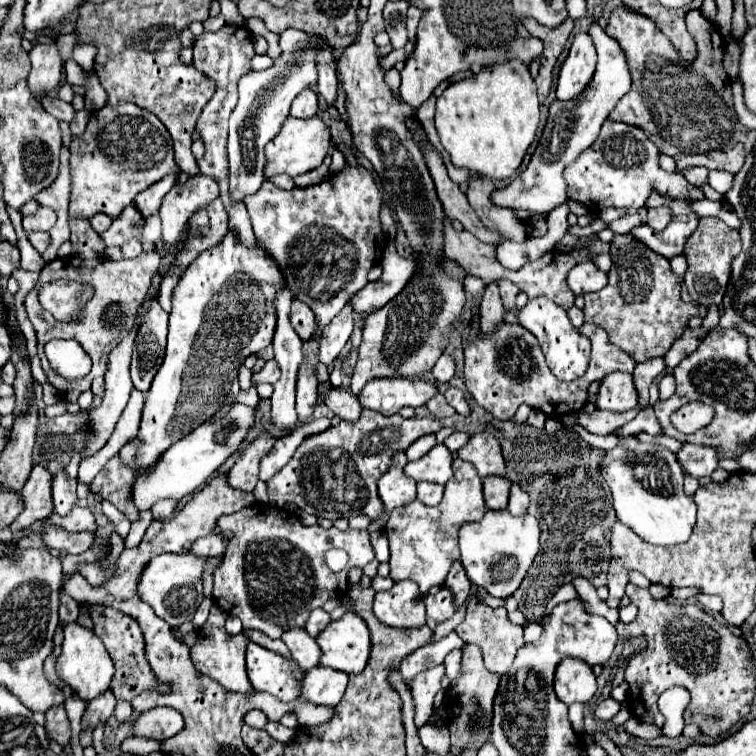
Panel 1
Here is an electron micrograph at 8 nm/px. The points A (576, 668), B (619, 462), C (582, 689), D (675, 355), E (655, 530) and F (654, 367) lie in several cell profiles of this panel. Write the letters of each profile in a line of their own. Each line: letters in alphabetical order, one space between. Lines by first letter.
A C
B E
D
F

